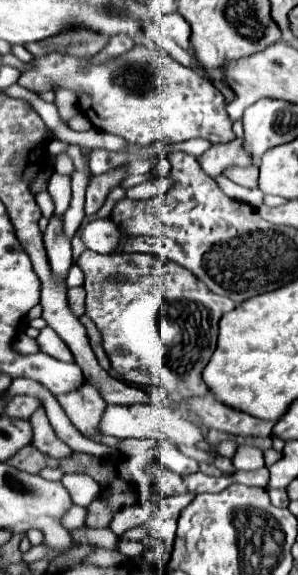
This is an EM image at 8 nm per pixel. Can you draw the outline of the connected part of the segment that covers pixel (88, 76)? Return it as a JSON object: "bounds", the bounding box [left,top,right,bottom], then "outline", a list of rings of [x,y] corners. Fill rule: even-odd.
{"bounds":[19,45,235,147],"outline":[[[137,45],[125,55],[87,71],[83,71],[83,61],[77,57],[45,55],[33,59],[33,69],[19,77],[19,85],[29,91],[49,91],[51,85],[71,89],[77,93],[83,111],[89,109],[91,99],[93,127],[119,135],[139,147],[157,141],[173,145],[193,137],[203,137],[211,143],[229,143],[235,139],[221,91],[195,69],[187,69],[151,47]]]}

